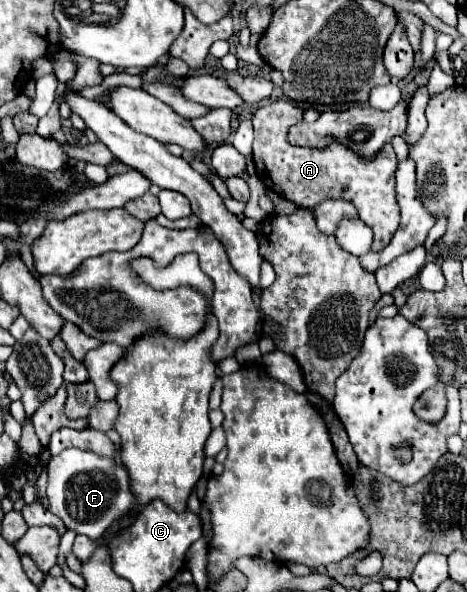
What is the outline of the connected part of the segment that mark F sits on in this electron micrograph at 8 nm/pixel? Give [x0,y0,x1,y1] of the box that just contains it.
[48,449,134,539]

